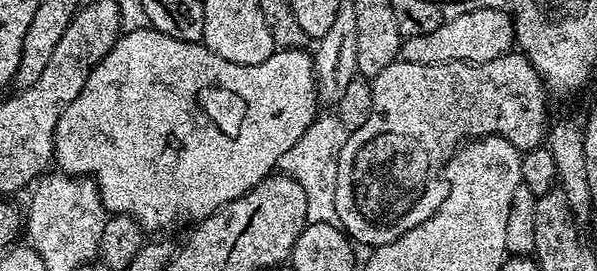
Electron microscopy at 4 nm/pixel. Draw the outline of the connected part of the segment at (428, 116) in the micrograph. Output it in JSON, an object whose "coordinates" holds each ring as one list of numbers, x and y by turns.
{"coordinates":[[511,50,505,56,492,58,483,64,465,64,459,60,453,60,447,64,421,64,399,58,392,62,392,66,387,66,384,70,380,70,380,74,372,77,370,89,372,90,372,114,368,114,368,122,364,122,364,126,360,126,360,130,349,133,347,142,339,154,335,202,337,221,341,224,346,235,350,237,351,241,357,242,359,245,361,245,360,243,370,244,371,249,396,242,396,238,408,234,408,230,428,222,428,218,432,218,432,214,436,214,436,210,444,202,447,190,447,185,443,183,440,177,443,175,446,163,458,151,463,142,480,136,503,136,508,142,512,142,512,146,516,146,519,150,525,150,543,147,548,136,548,119,546,120,548,93,546,86,538,77,538,71,532,66,530,59,518,50]]}

